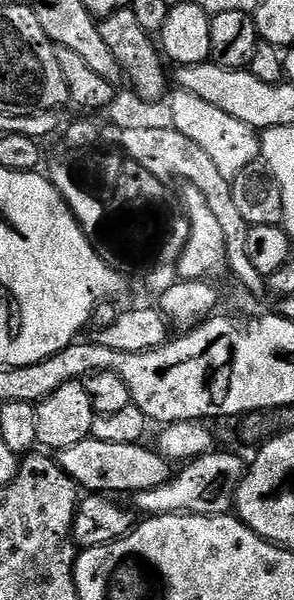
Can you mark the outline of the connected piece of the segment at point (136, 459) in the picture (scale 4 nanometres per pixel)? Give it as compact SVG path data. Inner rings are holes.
M89 436L85 441L76 443L76 447L68 447L61 450L57 454L56 460L58 466L78 484L79 490L85 491L90 495L119 495L118 493L133 495L140 491L152 491L169 481L172 476L171 462L161 456L157 448L150 446L149 449L146 443L101 442L100 439Z

